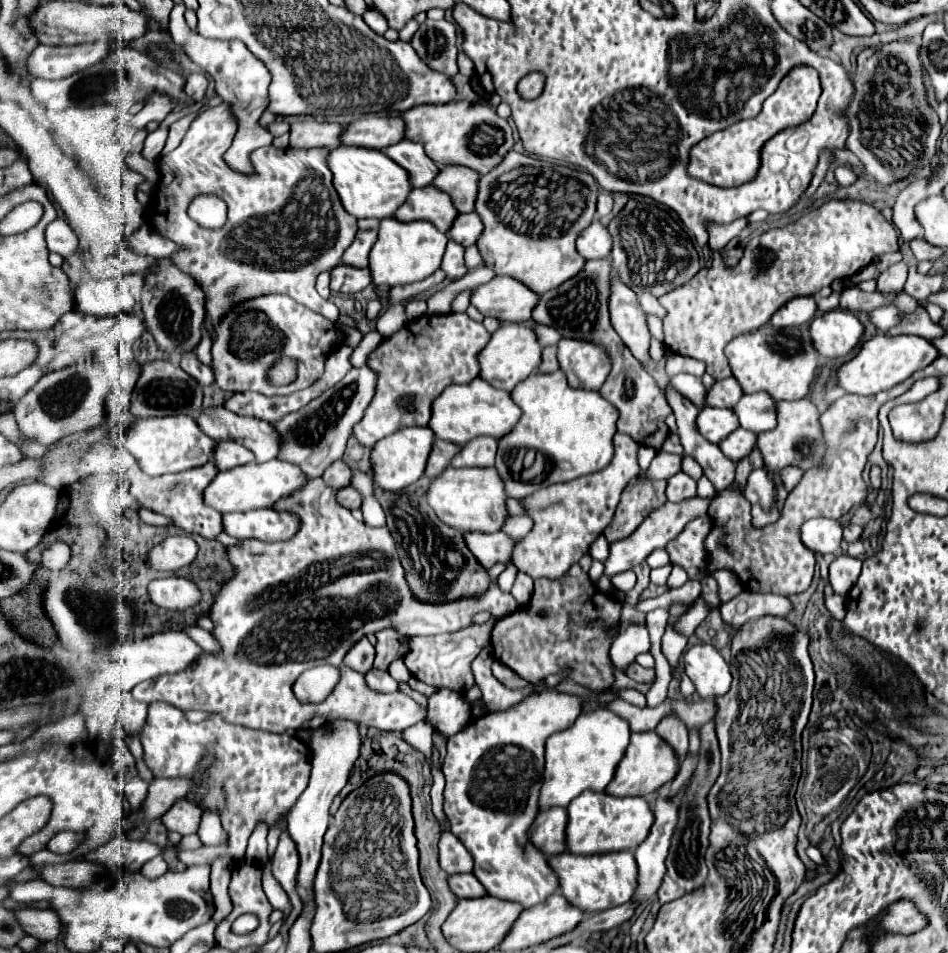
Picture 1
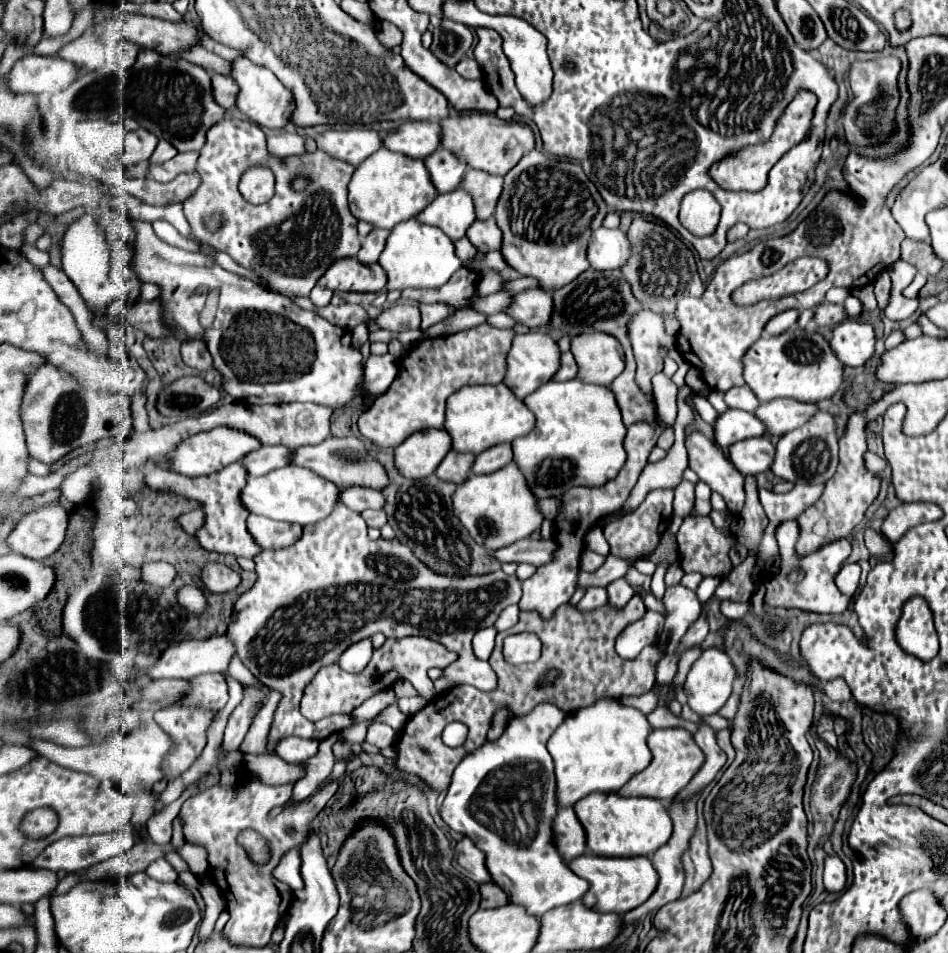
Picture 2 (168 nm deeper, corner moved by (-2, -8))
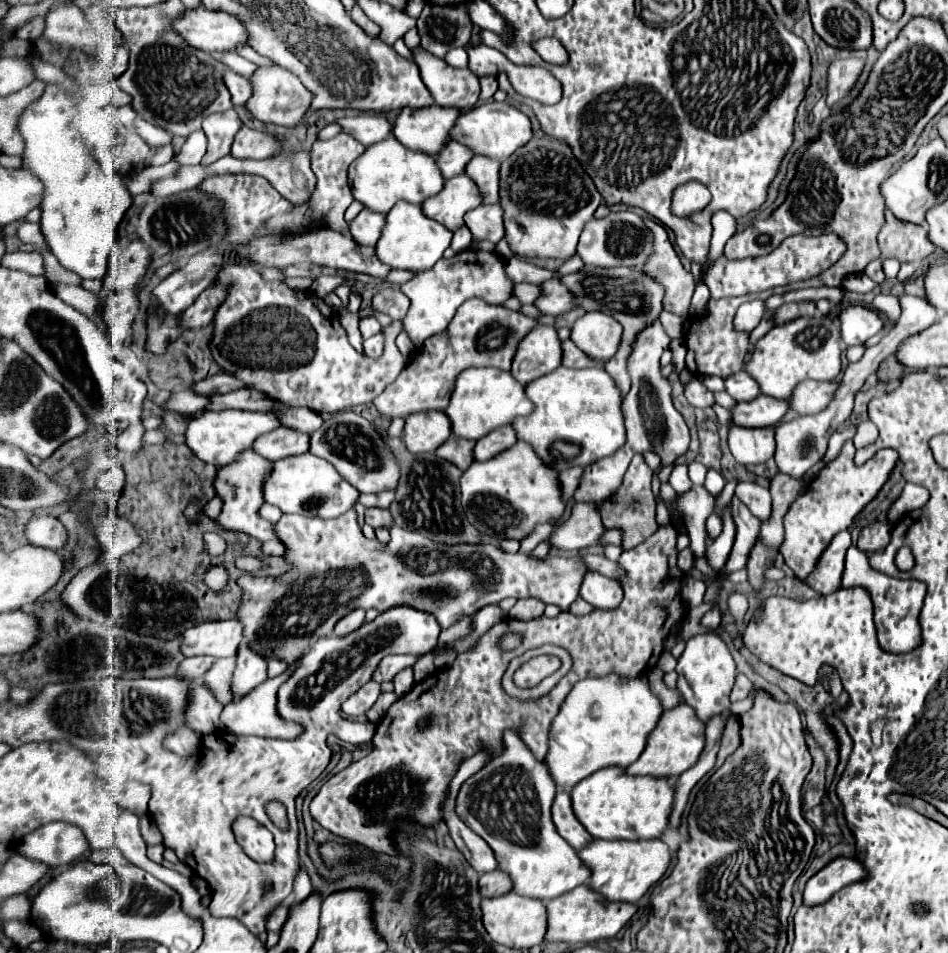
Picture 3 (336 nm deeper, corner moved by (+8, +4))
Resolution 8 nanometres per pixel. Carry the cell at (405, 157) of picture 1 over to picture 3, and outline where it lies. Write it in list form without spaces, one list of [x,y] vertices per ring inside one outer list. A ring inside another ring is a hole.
[[[448,140],[446,146],[444,146],[444,148],[438,152],[438,156],[436,156],[436,166],[440,168],[442,178],[448,180],[448,178],[454,178],[454,176],[462,174],[466,162],[468,162],[472,156],[474,156],[472,150],[468,150],[468,148],[462,146],[460,142]]]

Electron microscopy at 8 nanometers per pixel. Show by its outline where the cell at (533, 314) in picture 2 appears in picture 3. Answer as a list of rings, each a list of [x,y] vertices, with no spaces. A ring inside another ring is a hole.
[[[546,280],[544,284],[540,284],[540,288],[542,288],[542,294],[536,298],[534,306],[542,314],[556,316],[574,306],[574,298],[570,298],[570,292],[566,290],[566,286],[562,286],[560,280]]]

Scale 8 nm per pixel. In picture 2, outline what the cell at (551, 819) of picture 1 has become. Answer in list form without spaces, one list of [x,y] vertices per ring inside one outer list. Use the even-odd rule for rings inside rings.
[[[560,808],[554,818],[554,842],[566,862],[586,852],[586,834],[578,822],[574,808]]]

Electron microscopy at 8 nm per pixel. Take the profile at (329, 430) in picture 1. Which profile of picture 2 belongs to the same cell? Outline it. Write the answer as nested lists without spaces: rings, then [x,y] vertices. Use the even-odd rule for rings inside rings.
[[[384,354],[384,356],[370,356],[364,368],[364,388],[374,396],[380,396],[396,378],[396,362],[398,356]]]

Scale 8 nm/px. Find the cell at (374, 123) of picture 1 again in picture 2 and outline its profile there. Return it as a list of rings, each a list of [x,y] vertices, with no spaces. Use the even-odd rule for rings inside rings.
[[[404,122],[384,136],[384,146],[410,158],[428,158],[440,146],[438,122]]]

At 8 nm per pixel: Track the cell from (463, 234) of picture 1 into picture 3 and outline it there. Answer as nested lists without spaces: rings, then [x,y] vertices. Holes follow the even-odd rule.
[[[480,204],[478,208],[466,212],[464,222],[470,228],[474,240],[490,240],[492,244],[496,244],[498,240],[504,238],[502,210],[498,204],[492,206]]]

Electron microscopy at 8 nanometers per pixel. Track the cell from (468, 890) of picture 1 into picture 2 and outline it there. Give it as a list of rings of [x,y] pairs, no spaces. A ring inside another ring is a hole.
[[[494,882],[482,884],[482,886],[480,886],[480,894],[482,894],[480,908],[500,908],[500,906],[508,904],[506,892],[504,892],[500,886],[496,886]]]

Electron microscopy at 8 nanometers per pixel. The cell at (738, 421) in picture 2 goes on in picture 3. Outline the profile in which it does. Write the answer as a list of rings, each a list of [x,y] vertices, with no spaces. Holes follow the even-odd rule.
[[[760,394],[750,402],[736,402],[728,410],[732,414],[732,424],[736,426],[772,426],[780,422],[788,408],[786,400],[776,400]]]

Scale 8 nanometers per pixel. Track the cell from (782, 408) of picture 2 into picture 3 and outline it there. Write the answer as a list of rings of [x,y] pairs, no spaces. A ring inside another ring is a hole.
[[[802,380],[796,384],[796,388],[792,390],[792,394],[786,402],[788,402],[790,410],[794,410],[800,416],[818,414],[830,402],[834,390],[836,390],[834,382]]]

